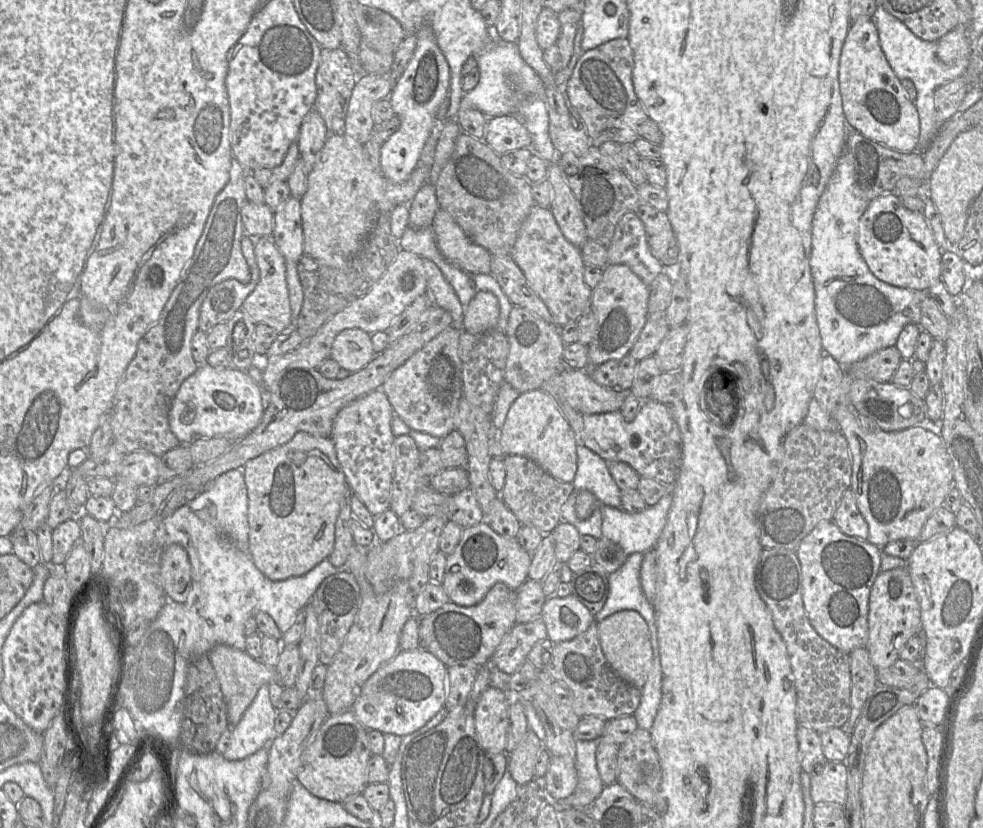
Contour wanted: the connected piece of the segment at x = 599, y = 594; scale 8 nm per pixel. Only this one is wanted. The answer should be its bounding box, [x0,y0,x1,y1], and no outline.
[569,564,609,616]

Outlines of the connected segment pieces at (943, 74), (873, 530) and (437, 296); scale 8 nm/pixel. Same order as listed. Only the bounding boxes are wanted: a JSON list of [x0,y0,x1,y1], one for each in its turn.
[[873,3,967,153],[834,407,954,552],[423,259,464,330]]

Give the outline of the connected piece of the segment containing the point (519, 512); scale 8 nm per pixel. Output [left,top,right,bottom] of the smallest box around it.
[498,455,574,534]

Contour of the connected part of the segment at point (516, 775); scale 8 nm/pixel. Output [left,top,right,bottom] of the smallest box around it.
[507,729,543,785]

